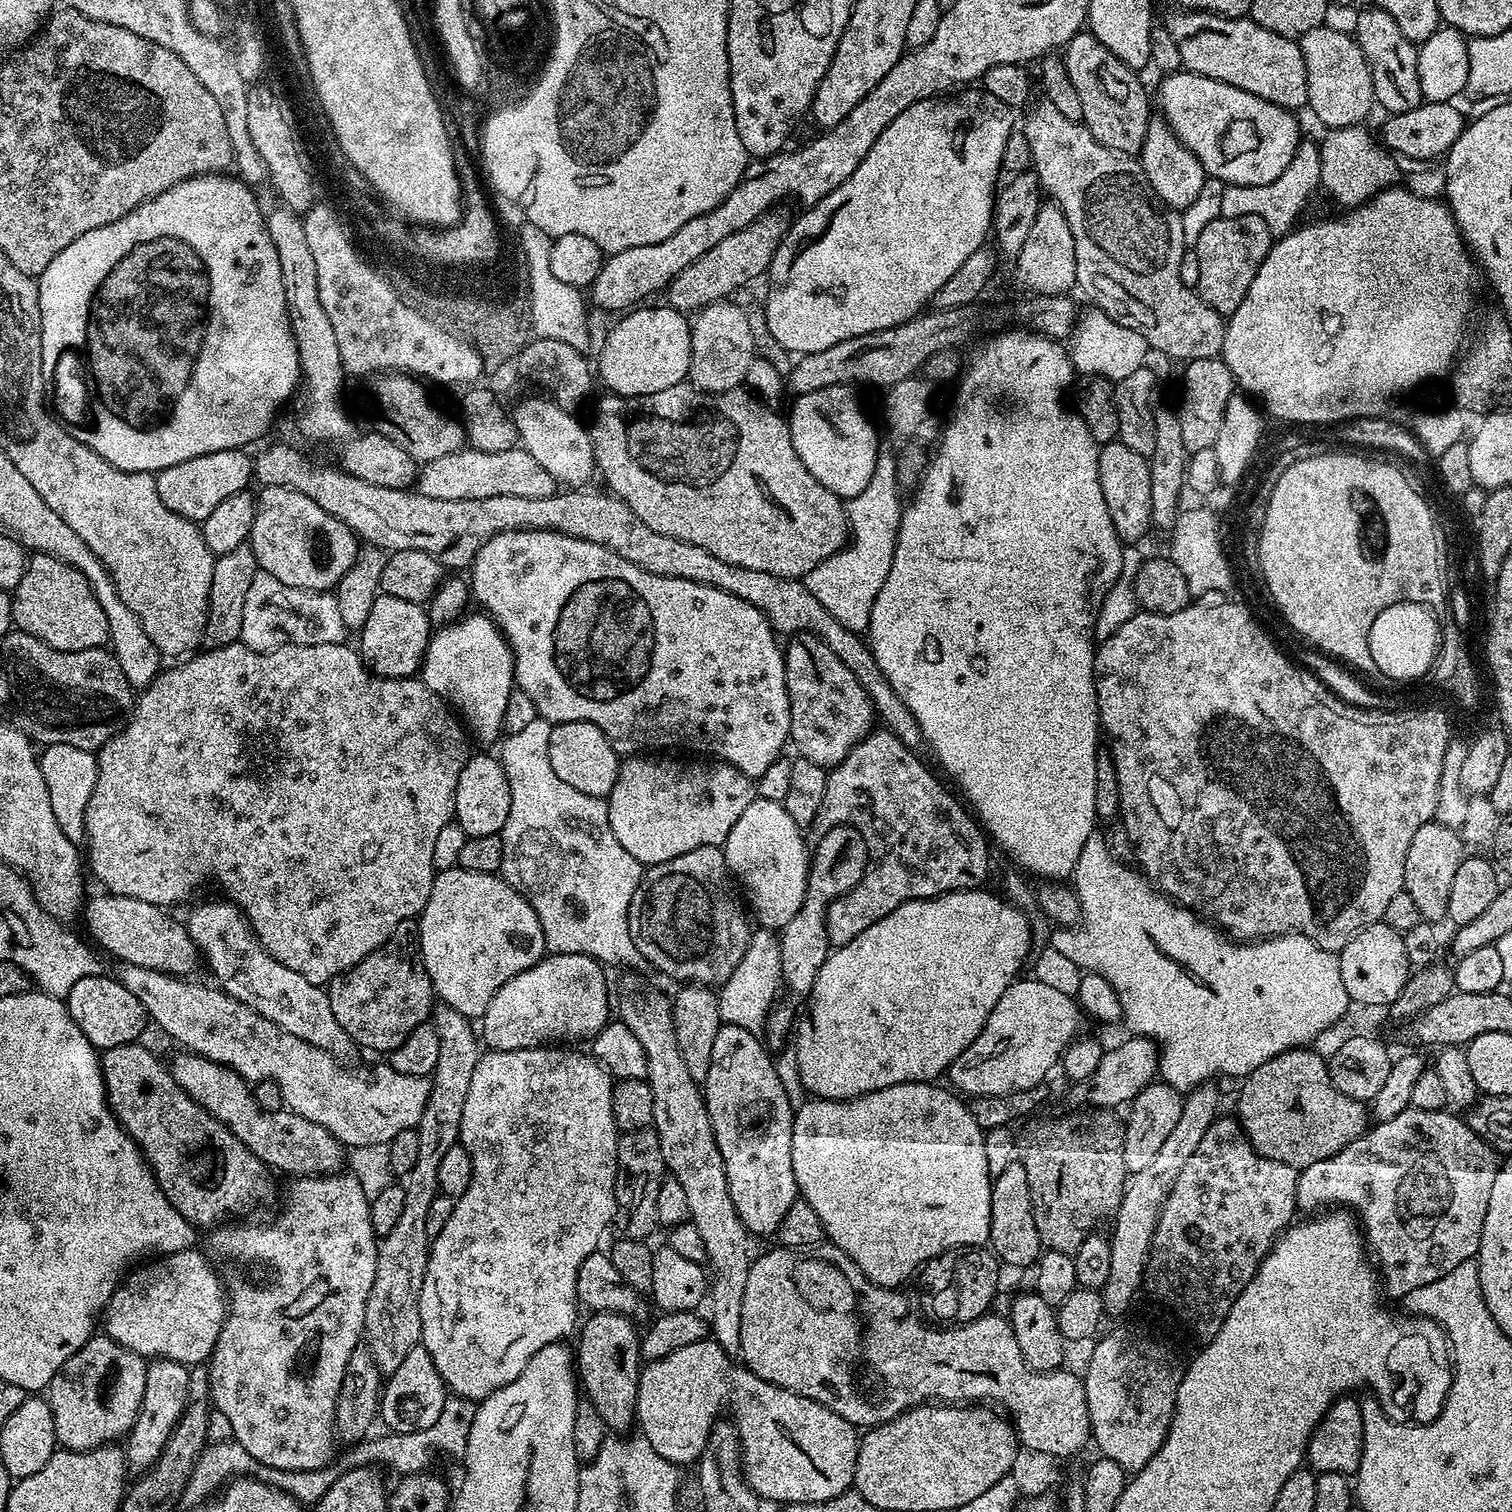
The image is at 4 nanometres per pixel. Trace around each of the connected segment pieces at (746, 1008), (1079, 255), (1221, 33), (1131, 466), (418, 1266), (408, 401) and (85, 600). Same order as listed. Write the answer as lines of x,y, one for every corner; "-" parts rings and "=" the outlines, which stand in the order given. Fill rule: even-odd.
757,927
749,935
746,954
734,966
734,974
719,985
720,1019
725,1024
746,1026
746,1030
759,1033
777,1003
776,991
782,988
782,958
780,957
780,937
775,931
=
1041,102
1022,123
1024,136
1029,142
1029,154
1031,156
1031,167
1034,169
1036,176
1040,180
1040,187
1045,193
1048,192
1057,208
1062,210
1062,214
1066,218
1066,222
1070,222
1070,234
1074,234
1074,258
1076,259
1076,283
1079,291
1084,291
1091,302
1097,309
1105,312
1106,315
1113,319
1120,326
1126,326
1127,329
1134,330
1148,343
1149,349
1153,353
1161,352
1164,356
1169,356
1172,360
1180,360
1179,362
1187,362
1189,360
1197,360
1198,358
1210,358
1211,356
1220,356
1224,350
1224,326
1225,317
1218,315
1210,306
1206,306
1206,302
1202,302
1199,295
1193,289
1187,288
1179,280
1179,266
1181,265
1182,256
1185,252
1185,245
1182,234
1182,218
1181,213
1174,208
1168,208
1159,200
1152,192
1152,187
1148,184
1148,179
1144,173
1139,159
1125,156
1122,152
1115,152
1106,146
1102,146
1094,138
1094,134
1090,134
1090,130
1083,122
1070,121
1065,115
1060,114
1058,110
1047,102
=
1176,10
1171,14
1166,27
1174,42
1178,42
1182,65
1187,71
1246,90
1289,110
1307,105
1306,62
1296,40
1274,34
1274,30
1266,30
1250,18
1229,18
1215,12
1191,10
=
1113,442
1101,447
1098,454
1098,478
1102,486
1102,498
1106,498
1106,510
1110,510
1110,522
1125,545
1132,546
1153,527
1150,506
1150,466
1148,457
1134,454
1130,446
=
440,1002
435,1005
430,1020
438,1030
438,1066
430,1077
432,1089
422,1110
420,1123
415,1127
418,1134
418,1162
414,1162
414,1167
402,1178
406,1202
402,1205
402,1214
394,1230
390,1230
390,1234
379,1241
374,1286
370,1286
370,1298
366,1298
362,1340
384,1378
398,1370
402,1358
406,1358
406,1354
420,1344
422,1318
418,1302
430,1247
430,1238
426,1234
426,1214
430,1211
430,1202
434,1202
438,1195
438,1166
442,1166
442,1158
446,1158
446,1154
459,1141
466,1090
470,1090
474,1066
482,1055
477,1029
469,1017
458,1014
458,1010
=
385,371
375,377
370,390
380,390
382,402
386,410
390,410
390,418
406,428
406,434
410,436
404,442
403,449
417,462
427,462
434,458
442,458
442,454
454,454
465,447
466,437
464,425
459,419
447,416
434,401
428,397
428,392
417,377
407,372
=
35,553
11,598
13,625
58,650
90,650
108,644
106,613
102,611
102,606
98,606
98,598
94,598
92,584
86,582
84,575
74,570
74,566
56,556

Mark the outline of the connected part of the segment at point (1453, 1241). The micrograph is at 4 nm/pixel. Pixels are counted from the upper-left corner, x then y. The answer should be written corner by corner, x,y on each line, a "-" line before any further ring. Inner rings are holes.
1410,1106
1406,1110
1402,1110
1402,1114
1394,1114
1394,1118
1373,1123
1367,1132
1354,1138
1354,1142
1350,1142
1350,1146
1338,1150
1338,1154
1334,1154
1330,1158
1322,1158
1322,1162
1314,1162
1310,1166
1306,1166
1296,1178
1296,1207
1301,1213
1316,1214
1329,1206
1343,1206
1355,1213
1366,1241
1367,1251
1371,1253
1374,1260
1374,1255
1376,1255
1375,1263
1378,1265
1378,1272
1382,1277
1383,1291
1385,1293
1388,1291
1396,1298
1402,1298
1406,1294
1410,1294
1410,1290
1418,1290
1430,1282
1438,1282
1438,1278
1442,1278
1442,1274
1450,1274
1450,1270
1454,1270
1454,1266
1462,1266
1462,1262
1473,1259
1480,1250
1482,1222
1486,1222
1486,1206
1490,1206
1490,1190
1494,1187
1498,1153
1481,1136
1474,1134
1474,1130
1470,1130
1467,1119
1460,1117
1459,1120
1458,1117
1451,1116
1451,1114
1456,1115
1448,1110
1435,1112
1434,1110
1418,1110

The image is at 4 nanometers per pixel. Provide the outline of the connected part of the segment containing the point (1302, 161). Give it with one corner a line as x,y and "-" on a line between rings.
1301,142
1286,170
1274,182
1262,186
1227,185
1222,194
1221,216
1242,218
1246,214
1254,214
1262,218
1266,226
1270,226
1273,237
1279,238
1292,231
1299,221
1296,219
1299,218
1300,211
1307,206
1312,191
1320,187
1320,149
1315,143

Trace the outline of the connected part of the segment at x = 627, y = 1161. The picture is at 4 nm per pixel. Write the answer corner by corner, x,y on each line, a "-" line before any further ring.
649,1126
642,1130
623,1133
616,1142
616,1210
618,1213
618,1224
623,1239
625,1240
648,1240
651,1232
658,1228
660,1219
658,1218
658,1190
666,1178
666,1169
662,1150
658,1142
656,1129

